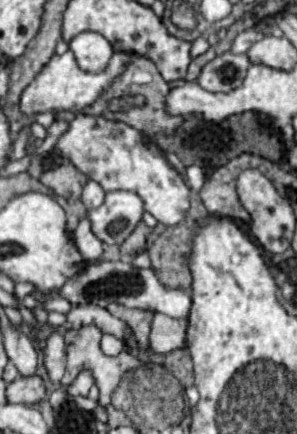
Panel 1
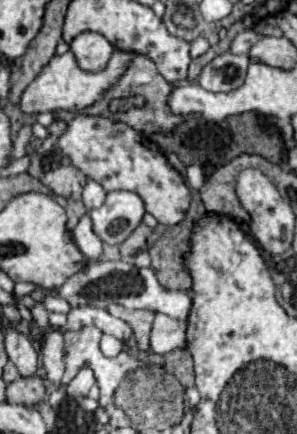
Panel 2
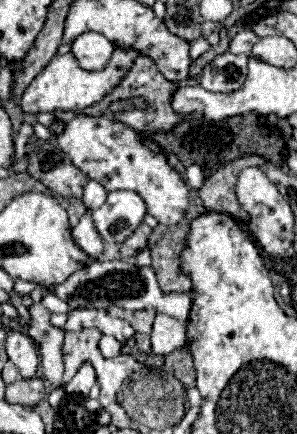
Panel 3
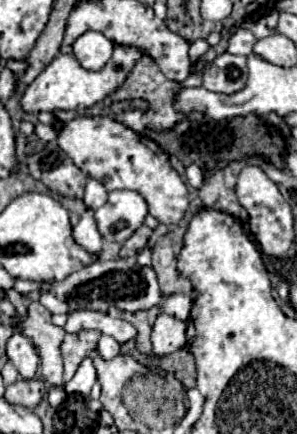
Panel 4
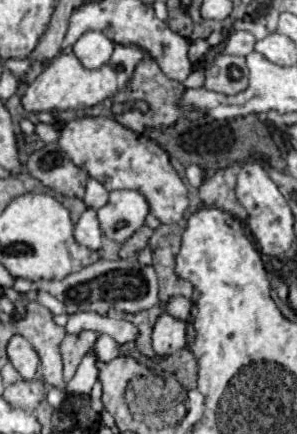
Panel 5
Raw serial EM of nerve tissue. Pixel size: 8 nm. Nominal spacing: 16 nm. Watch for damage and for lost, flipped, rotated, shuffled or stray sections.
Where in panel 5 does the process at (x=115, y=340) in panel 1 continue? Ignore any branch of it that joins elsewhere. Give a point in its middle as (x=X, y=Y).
(x=108, y=348)

